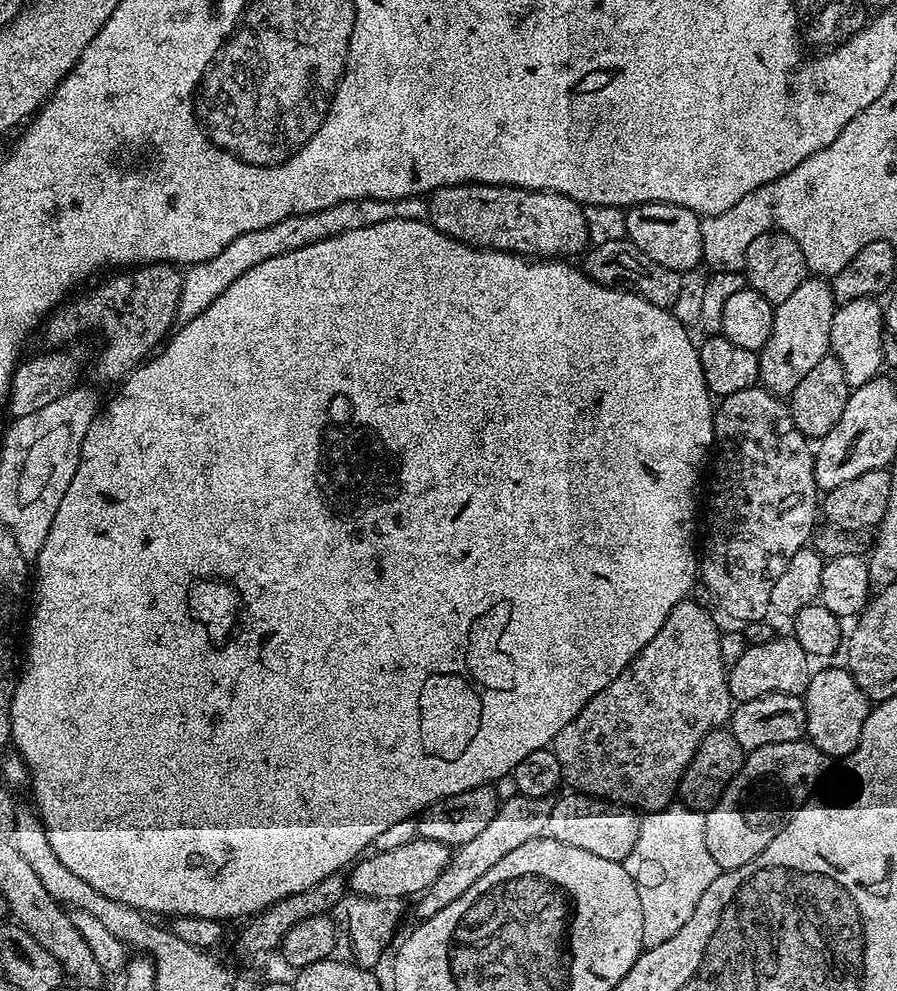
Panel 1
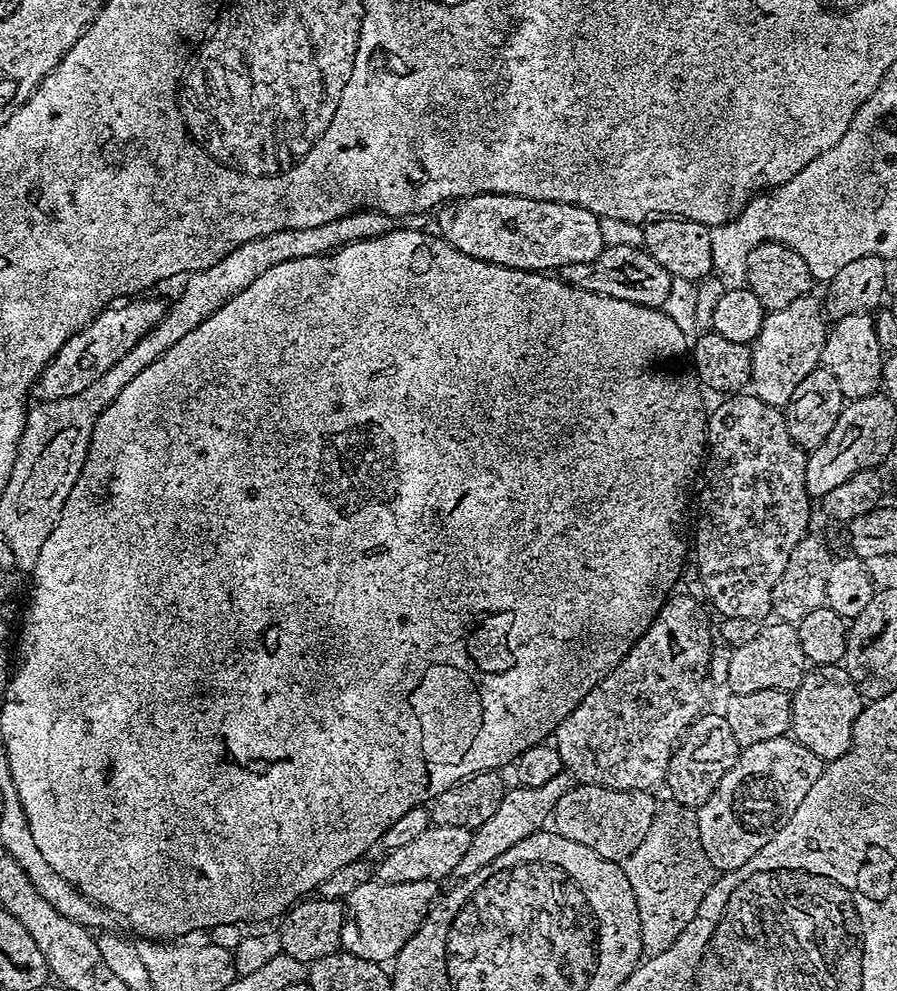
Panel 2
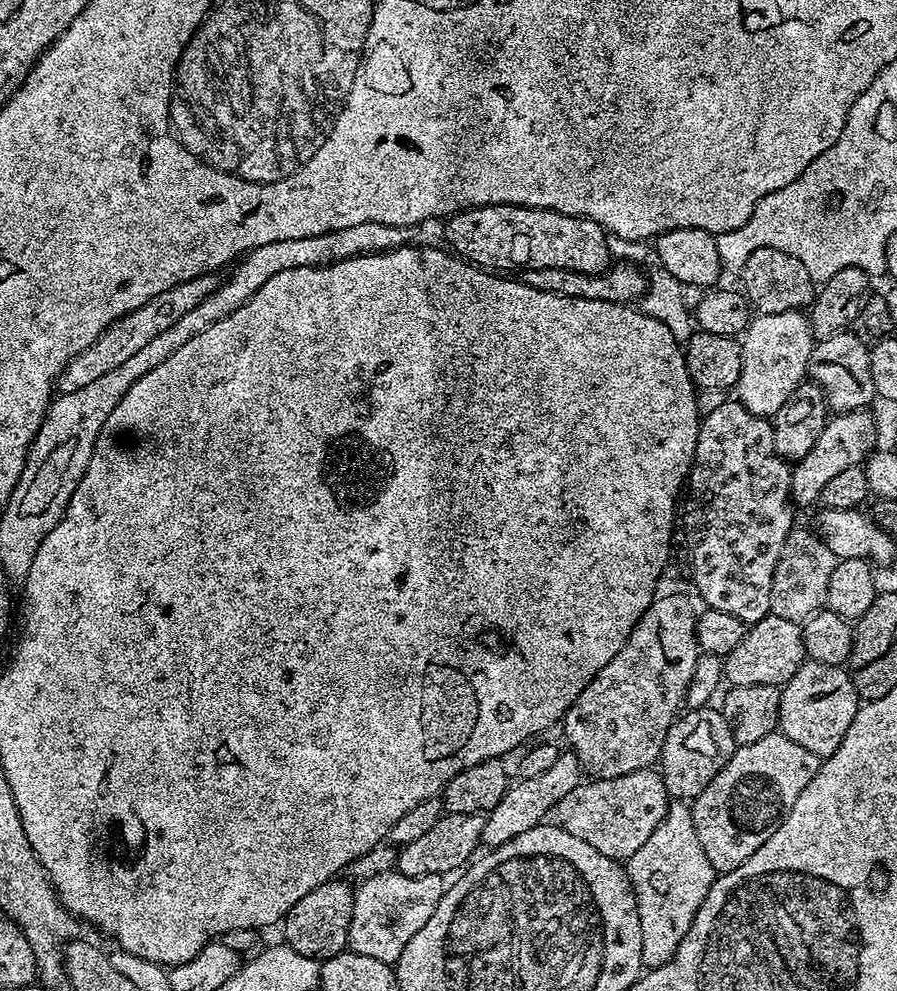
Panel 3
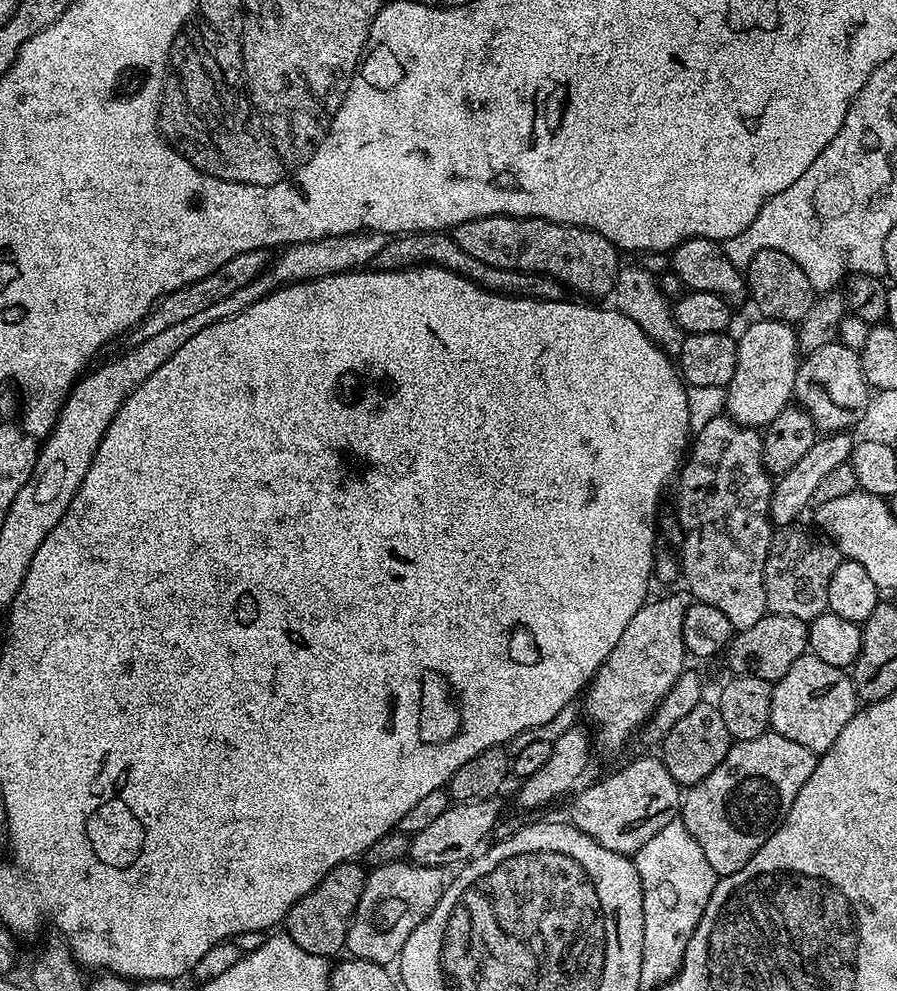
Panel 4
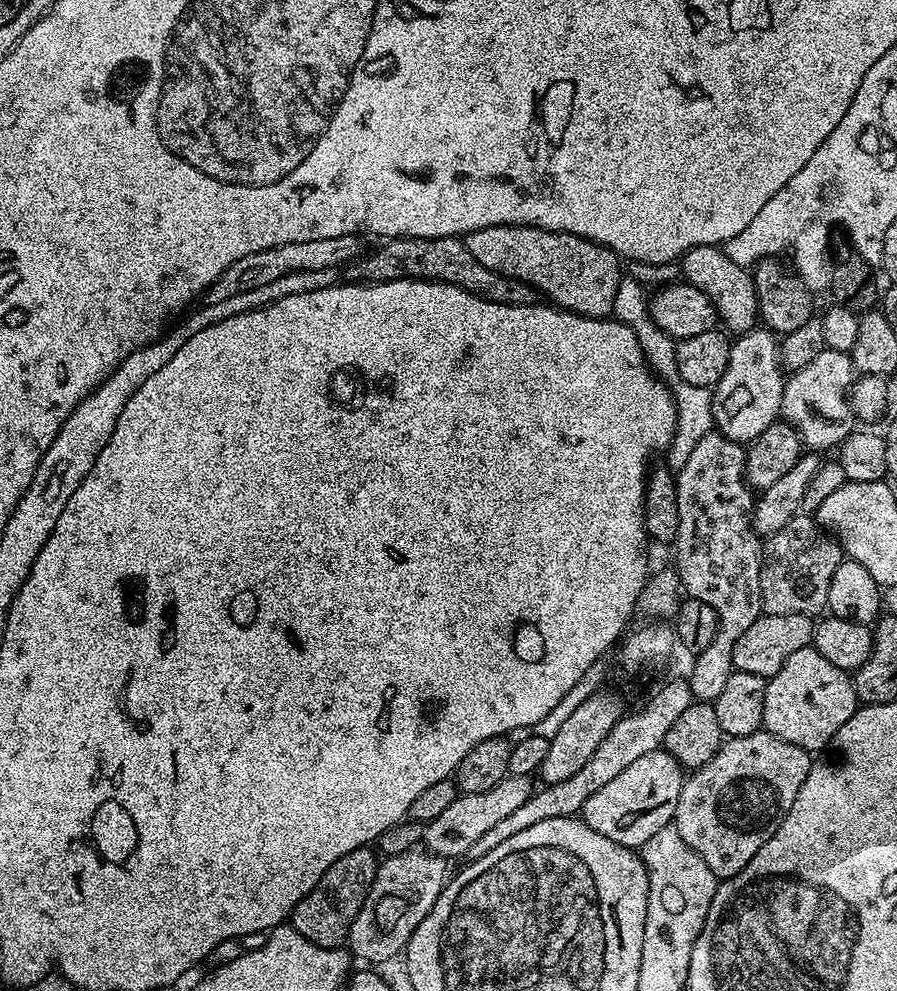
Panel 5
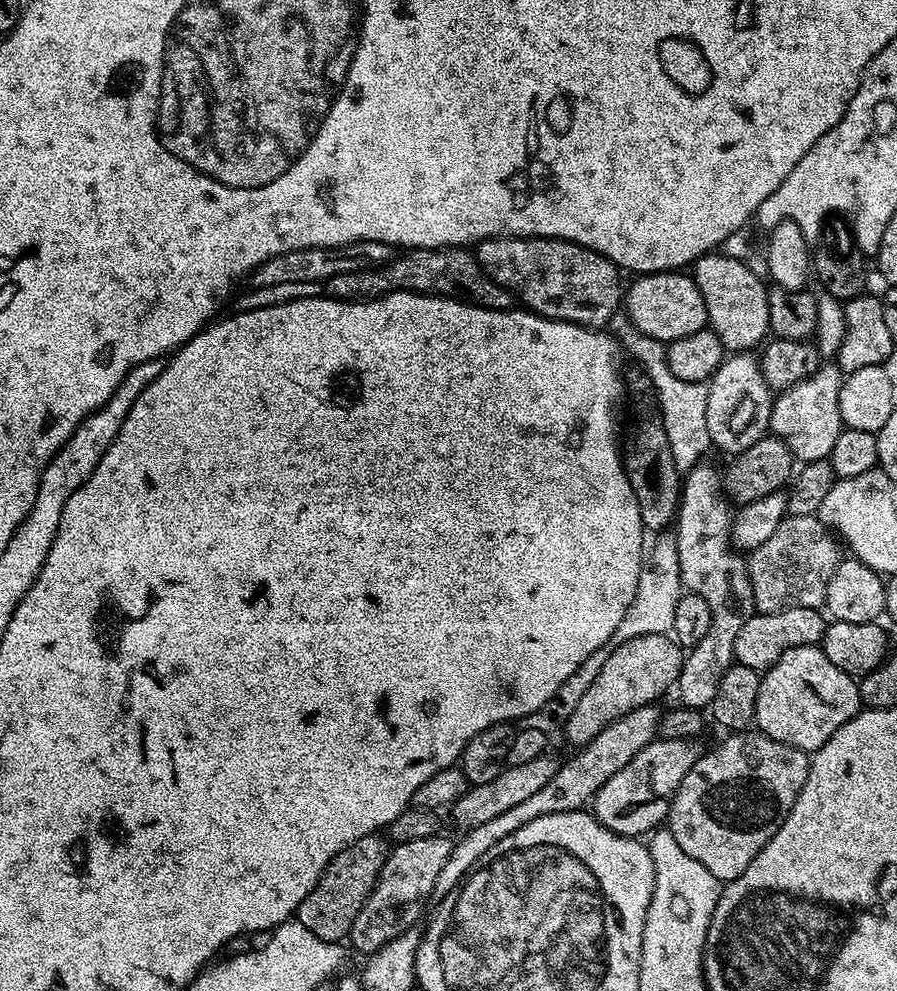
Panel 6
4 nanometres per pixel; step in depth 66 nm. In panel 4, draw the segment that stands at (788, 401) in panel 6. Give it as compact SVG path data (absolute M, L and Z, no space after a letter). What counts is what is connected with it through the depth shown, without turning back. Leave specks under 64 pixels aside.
M833 342L807 353L796 370L794 400L799 407L806 409L821 433L855 429L870 408L870 389L864 381L859 351Z

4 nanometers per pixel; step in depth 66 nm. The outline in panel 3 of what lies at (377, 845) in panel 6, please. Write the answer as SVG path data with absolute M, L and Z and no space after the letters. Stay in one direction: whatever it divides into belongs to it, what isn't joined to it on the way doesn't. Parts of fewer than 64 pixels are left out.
M344 878L327 880L322 886L310 890L306 898L298 898L298 902L290 906L282 921L283 943L298 954L317 962L334 958L348 948L350 918L354 914L354 888L347 879L340 879Z

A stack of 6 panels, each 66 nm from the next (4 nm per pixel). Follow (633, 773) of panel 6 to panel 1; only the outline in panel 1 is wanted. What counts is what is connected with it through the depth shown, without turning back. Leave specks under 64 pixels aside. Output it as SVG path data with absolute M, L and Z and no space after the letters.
M568 795L572 796L564 796L553 803L547 835L558 842L566 842L566 846L578 846L578 850L598 854L598 858L621 862L626 859L630 850L634 850L634 844L638 842L641 817L627 806L609 806L595 796Z

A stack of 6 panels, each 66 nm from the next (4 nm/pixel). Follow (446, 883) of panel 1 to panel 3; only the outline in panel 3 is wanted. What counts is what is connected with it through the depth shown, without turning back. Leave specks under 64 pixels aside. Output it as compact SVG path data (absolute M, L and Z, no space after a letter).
M570 750L561 751L558 762L554 762L554 766L550 766L544 773L509 783L507 790L502 794L502 802L498 802L498 806L494 806L494 810L484 816L481 841L485 845L488 844L489 849L494 849L510 842L510 838L518 838L518 834L526 834L526 830L537 828L539 824L545 823L553 806L562 802L562 798L566 798L566 794L570 794L570 790L574 790L574 786L581 782L582 773L578 758Z

